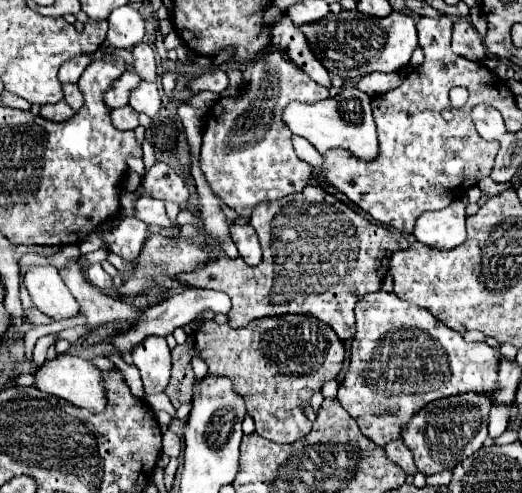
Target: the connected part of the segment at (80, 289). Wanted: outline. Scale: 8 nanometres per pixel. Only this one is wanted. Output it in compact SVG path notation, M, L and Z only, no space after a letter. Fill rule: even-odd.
M74 260L66 268L62 268L60 276L66 282L66 286L70 288L72 296L78 300L80 314L86 316L88 328L96 328L100 324L116 322L116 320L136 322L144 312L142 308L136 308L134 304L114 300L114 298L106 296L102 290L94 288L84 278L84 272L82 272L82 266L78 264L78 260Z

